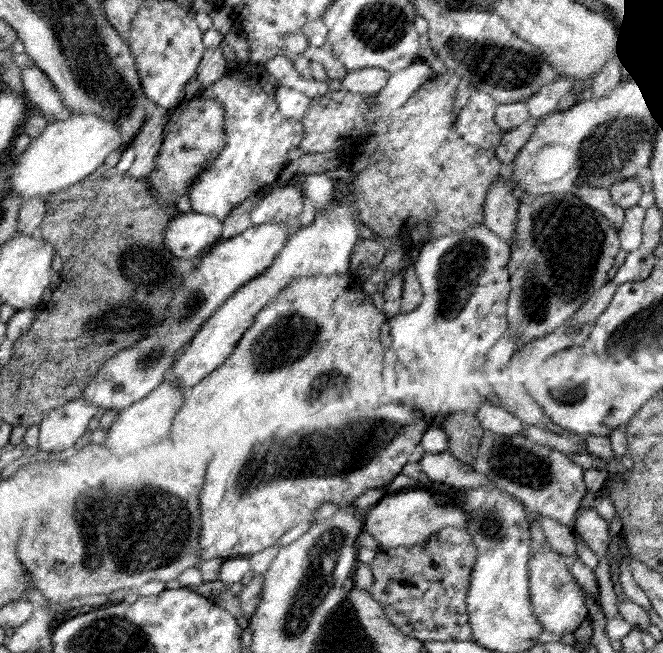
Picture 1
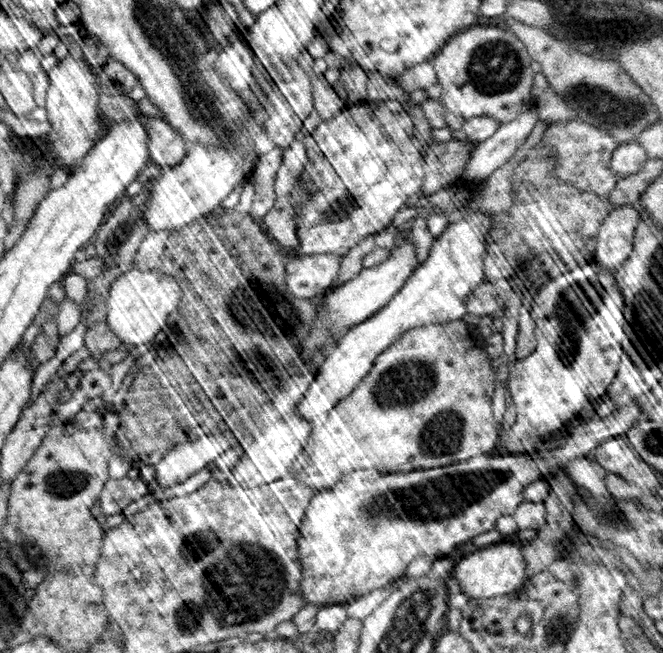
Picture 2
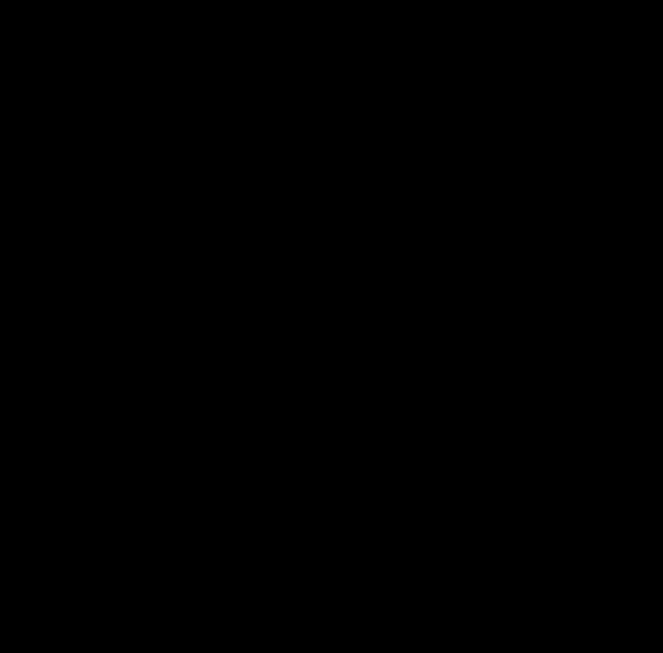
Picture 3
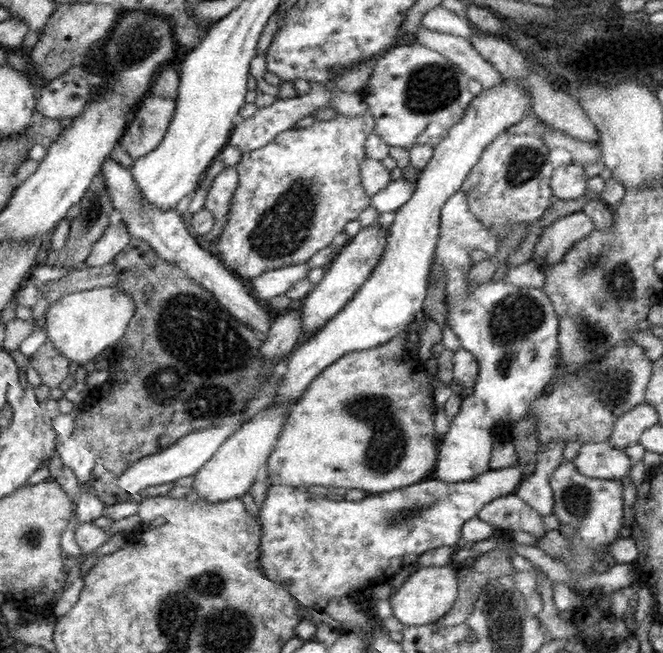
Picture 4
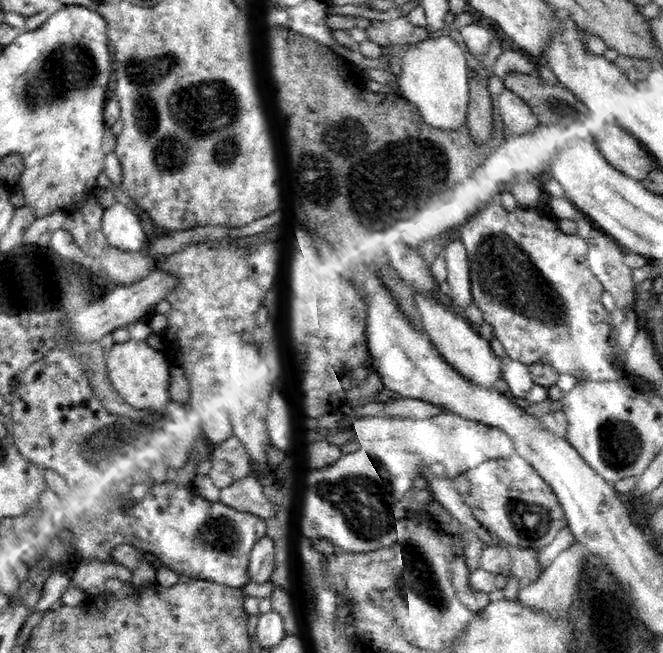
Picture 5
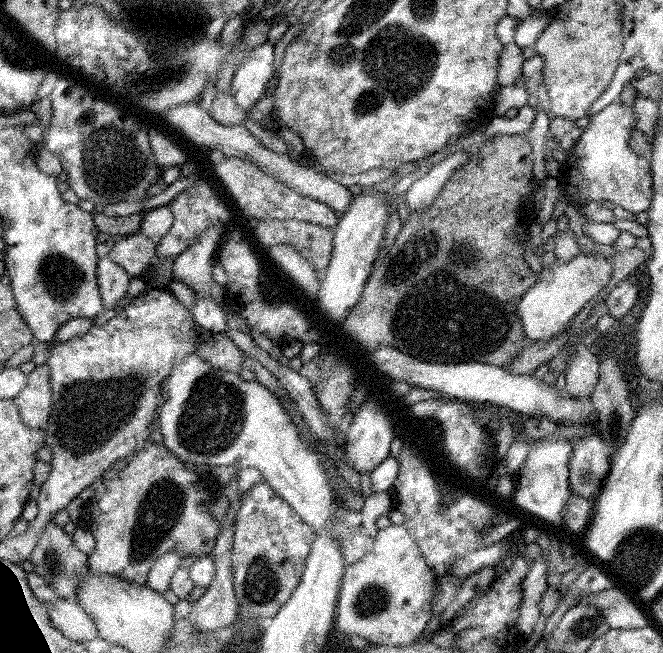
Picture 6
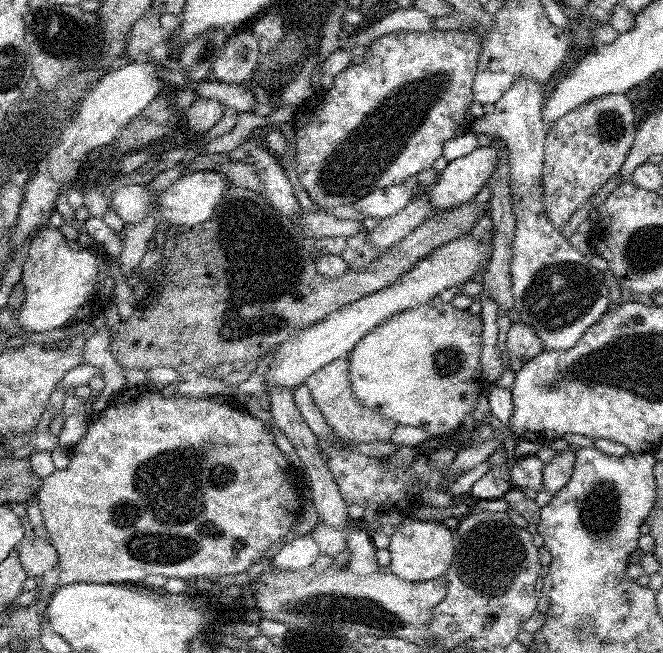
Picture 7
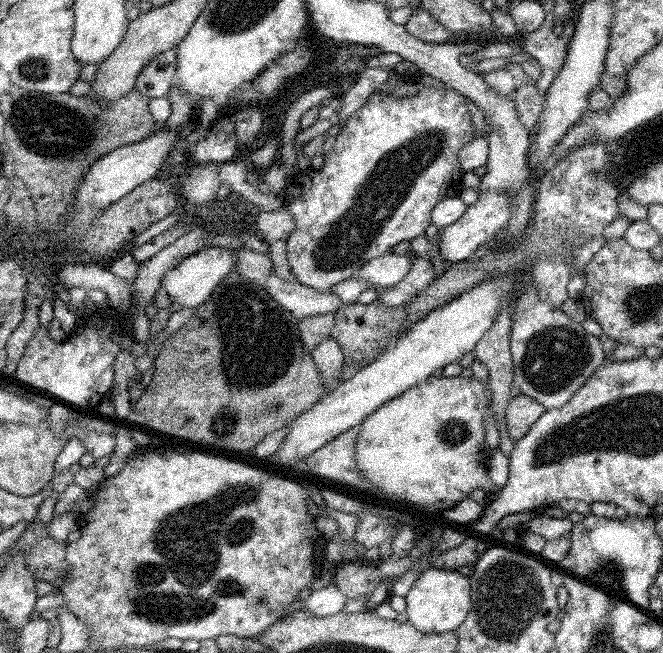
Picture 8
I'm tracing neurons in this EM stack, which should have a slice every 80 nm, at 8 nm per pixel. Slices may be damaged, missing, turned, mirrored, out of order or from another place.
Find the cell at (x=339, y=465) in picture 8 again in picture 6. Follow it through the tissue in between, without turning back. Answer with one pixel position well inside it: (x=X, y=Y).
(x=316, y=244)

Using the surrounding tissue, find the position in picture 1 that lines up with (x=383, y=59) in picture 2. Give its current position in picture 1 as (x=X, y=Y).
(x=268, y=14)

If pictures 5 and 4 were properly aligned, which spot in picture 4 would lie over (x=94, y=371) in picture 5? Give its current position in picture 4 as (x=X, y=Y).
(x=426, y=638)

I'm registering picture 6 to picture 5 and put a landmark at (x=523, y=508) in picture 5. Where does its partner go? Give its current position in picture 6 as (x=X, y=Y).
(x=266, y=565)

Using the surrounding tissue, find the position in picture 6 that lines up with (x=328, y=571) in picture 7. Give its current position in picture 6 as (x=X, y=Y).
(x=211, y=95)

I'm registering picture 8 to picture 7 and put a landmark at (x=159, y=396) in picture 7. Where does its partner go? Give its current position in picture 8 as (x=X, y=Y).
(x=171, y=454)

